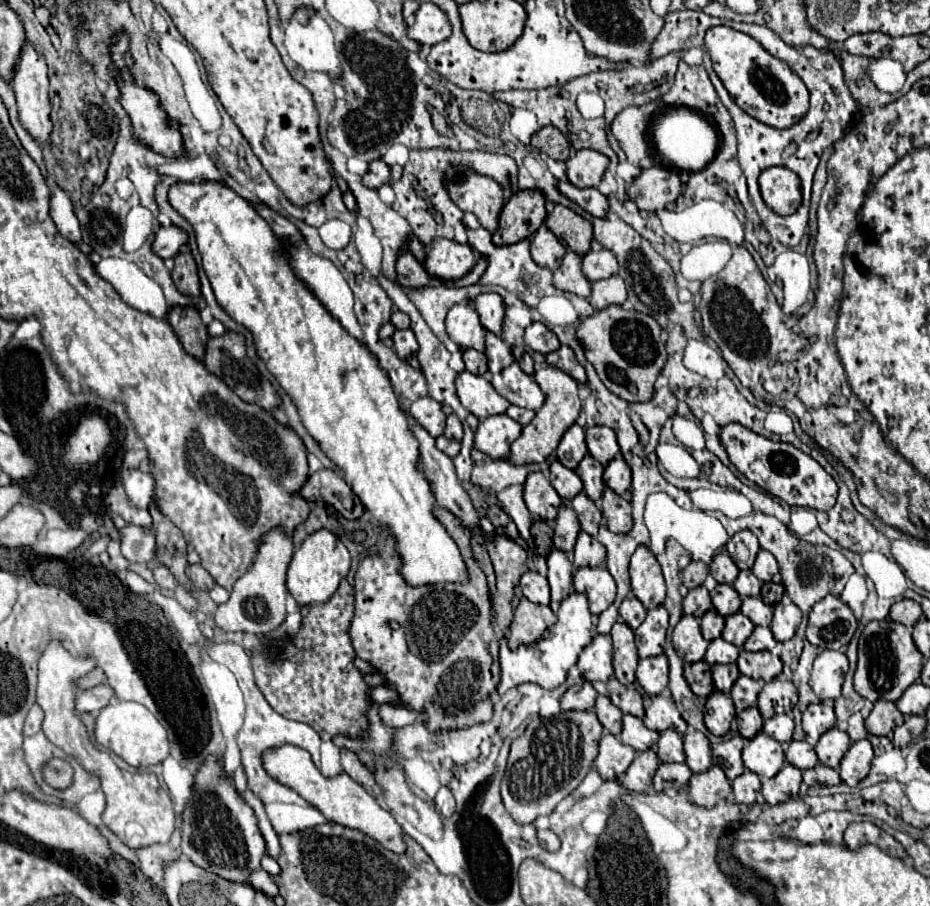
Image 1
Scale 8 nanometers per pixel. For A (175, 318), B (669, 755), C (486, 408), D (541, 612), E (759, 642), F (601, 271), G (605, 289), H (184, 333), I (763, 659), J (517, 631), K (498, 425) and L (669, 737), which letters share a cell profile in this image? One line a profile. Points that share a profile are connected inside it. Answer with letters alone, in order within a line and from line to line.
A H
B L
C
D J
E
F
G
I
K

